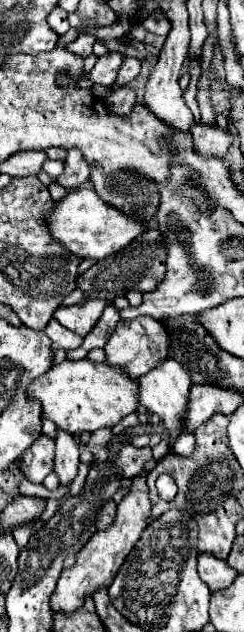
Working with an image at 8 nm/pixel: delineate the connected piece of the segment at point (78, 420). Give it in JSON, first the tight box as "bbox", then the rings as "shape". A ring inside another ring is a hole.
{"bbox":[27,359,137,435],"shape":[[[91,359],[69,361],[51,367],[45,375],[33,379],[27,395],[41,403],[43,415],[51,419],[57,427],[79,435],[83,431],[97,431],[103,427],[115,427],[123,417],[135,413],[137,403],[137,381],[125,375],[121,367],[109,363],[95,363]]]}

